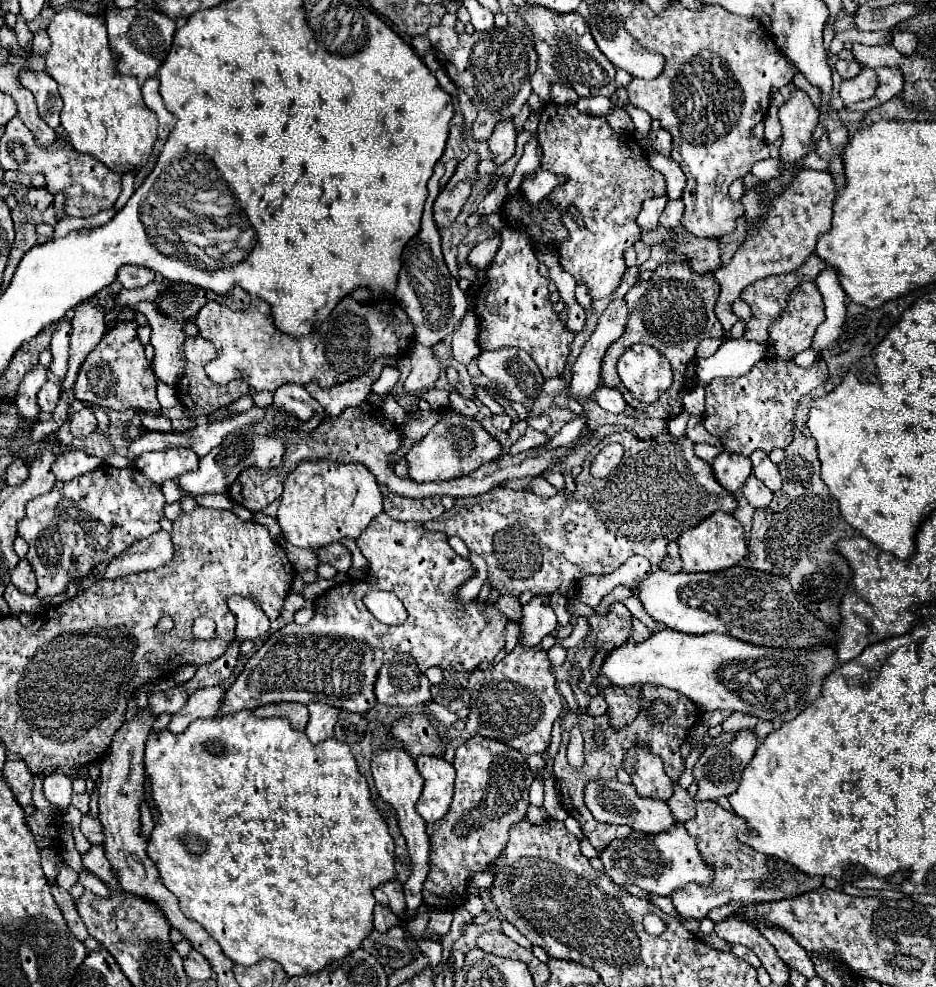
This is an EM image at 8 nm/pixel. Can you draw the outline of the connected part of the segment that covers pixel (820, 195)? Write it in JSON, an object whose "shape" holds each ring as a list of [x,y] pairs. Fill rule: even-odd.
{"shape":[[[801,169],[797,177],[781,189],[781,193],[767,193],[759,183],[759,179],[751,173],[743,177],[743,187],[767,195],[767,215],[761,221],[757,221],[757,225],[751,223],[747,227],[749,233],[743,245],[737,249],[731,263],[723,265],[713,273],[721,285],[721,295],[715,305],[715,315],[725,329],[723,343],[730,339],[730,329],[739,321],[731,305],[745,289],[743,285],[751,285],[753,281],[771,275],[795,271],[815,251],[819,233],[827,233],[831,229],[831,201],[835,197],[835,183],[831,175],[825,171]]]}

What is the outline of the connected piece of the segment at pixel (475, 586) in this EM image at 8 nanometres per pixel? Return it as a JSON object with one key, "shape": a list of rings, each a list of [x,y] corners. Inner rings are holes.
{"shape":[[[470,555],[469,559],[472,564],[479,566],[477,577],[471,578],[459,587],[457,593],[455,593],[455,602],[457,605],[464,605],[475,599],[488,575],[486,563],[480,556]]]}

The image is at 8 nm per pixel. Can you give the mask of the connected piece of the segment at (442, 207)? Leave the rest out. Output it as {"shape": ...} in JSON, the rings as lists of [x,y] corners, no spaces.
{"shape":[[[469,153],[463,161],[459,161],[455,175],[449,179],[445,189],[437,195],[433,203],[433,221],[439,227],[439,231],[451,227],[461,207],[469,199],[471,185],[477,179],[477,163],[479,163],[479,155]]]}

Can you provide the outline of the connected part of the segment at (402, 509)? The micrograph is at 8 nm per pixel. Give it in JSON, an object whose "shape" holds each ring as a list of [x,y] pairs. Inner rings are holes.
{"shape":[[[381,487],[383,493],[383,509],[391,519],[397,521],[417,521],[417,523],[427,523],[445,511],[441,505],[441,497],[423,497],[423,499],[407,499],[391,493],[387,487]]]}

